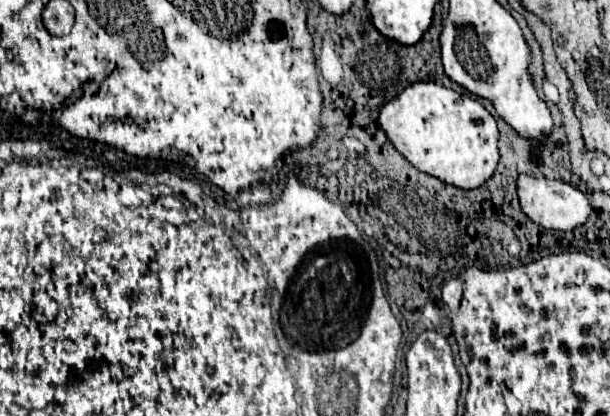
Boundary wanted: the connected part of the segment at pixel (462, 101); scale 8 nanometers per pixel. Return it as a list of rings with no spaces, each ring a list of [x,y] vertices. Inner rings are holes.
[[[418,81],[408,85],[398,97],[390,99],[380,107],[378,123],[390,143],[420,171],[450,183],[460,189],[476,189],[484,185],[498,165],[498,127],[494,117],[470,95],[456,93],[452,89],[446,89],[442,85],[436,85],[432,81]]]

